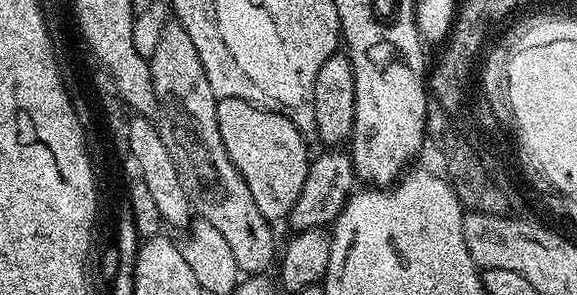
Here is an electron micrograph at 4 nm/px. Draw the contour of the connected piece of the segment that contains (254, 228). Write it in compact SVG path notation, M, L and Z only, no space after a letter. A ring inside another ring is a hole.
M168 22L161 35L161 41L157 41L157 49L149 56L149 62L162 119L158 124L159 135L165 141L165 149L169 149L169 157L173 157L173 165L177 165L181 189L185 189L194 214L200 219L209 221L209 225L213 225L213 229L217 229L217 233L225 237L225 245L229 245L233 261L237 261L240 272L247 274L248 271L251 275L259 275L270 267L272 270L277 259L277 243L275 247L275 235L271 232L272 224L261 213L261 209L257 209L249 189L224 148L215 117L217 97L211 91L203 63L200 62L199 54L195 51L193 41L182 23Z

